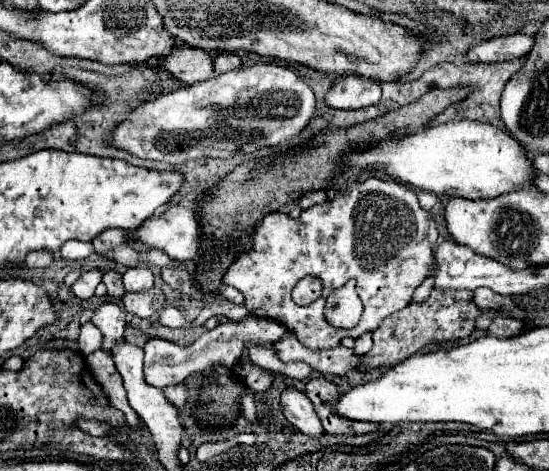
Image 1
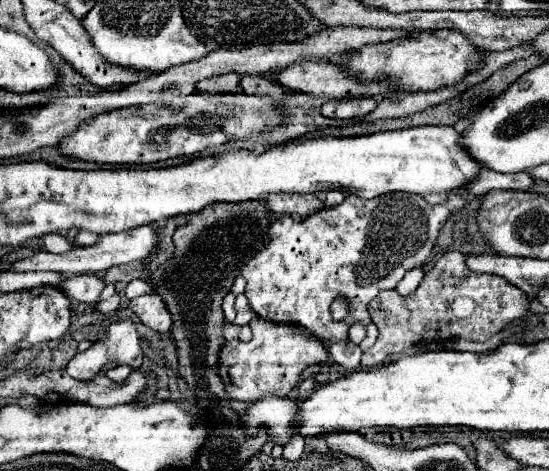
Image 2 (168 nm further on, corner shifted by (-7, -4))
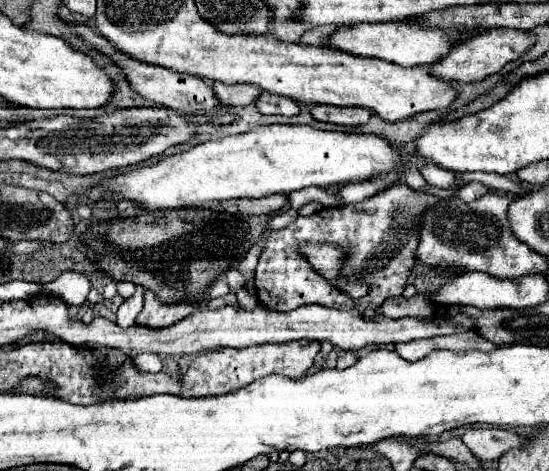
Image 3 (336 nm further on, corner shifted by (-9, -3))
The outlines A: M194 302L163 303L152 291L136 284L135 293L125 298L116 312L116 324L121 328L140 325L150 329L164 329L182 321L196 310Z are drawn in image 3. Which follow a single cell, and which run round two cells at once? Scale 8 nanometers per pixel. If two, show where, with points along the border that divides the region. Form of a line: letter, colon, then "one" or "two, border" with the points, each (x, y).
A: two, border (146, 290), (143, 294), (142, 306), (134, 318), (136, 324)

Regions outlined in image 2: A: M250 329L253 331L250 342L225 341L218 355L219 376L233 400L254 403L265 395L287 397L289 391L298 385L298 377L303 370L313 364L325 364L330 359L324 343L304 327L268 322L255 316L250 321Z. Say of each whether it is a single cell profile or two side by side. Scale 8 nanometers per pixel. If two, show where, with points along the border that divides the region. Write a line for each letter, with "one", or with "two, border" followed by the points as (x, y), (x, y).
A: one

